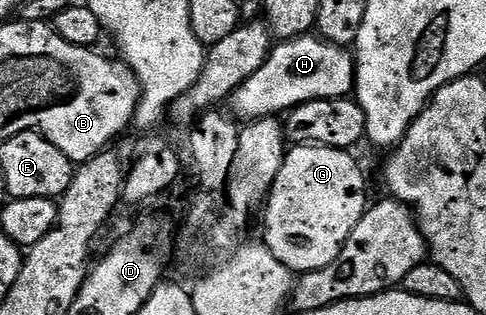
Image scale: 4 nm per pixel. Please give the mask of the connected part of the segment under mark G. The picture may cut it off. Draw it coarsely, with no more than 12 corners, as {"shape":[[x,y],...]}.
{"shape":[[294,145],[264,204],[295,273],[336,261],[364,217],[349,150]]}

